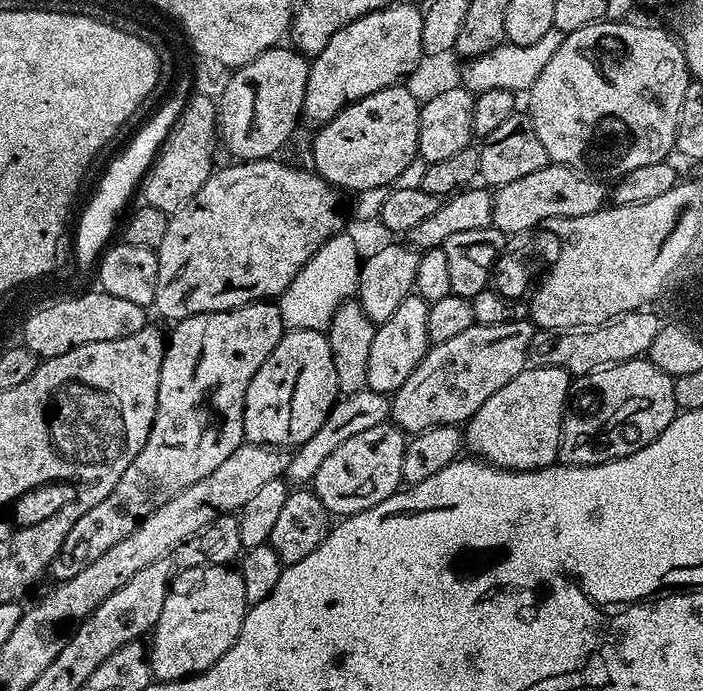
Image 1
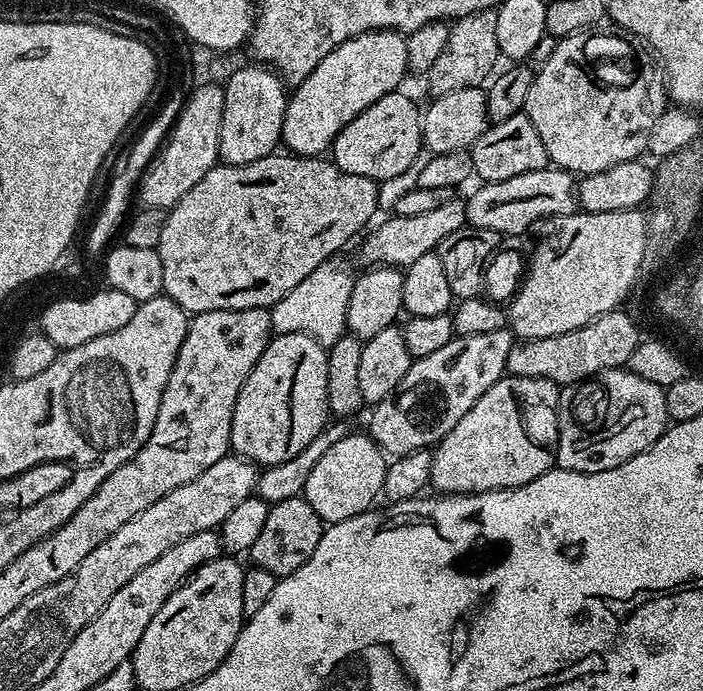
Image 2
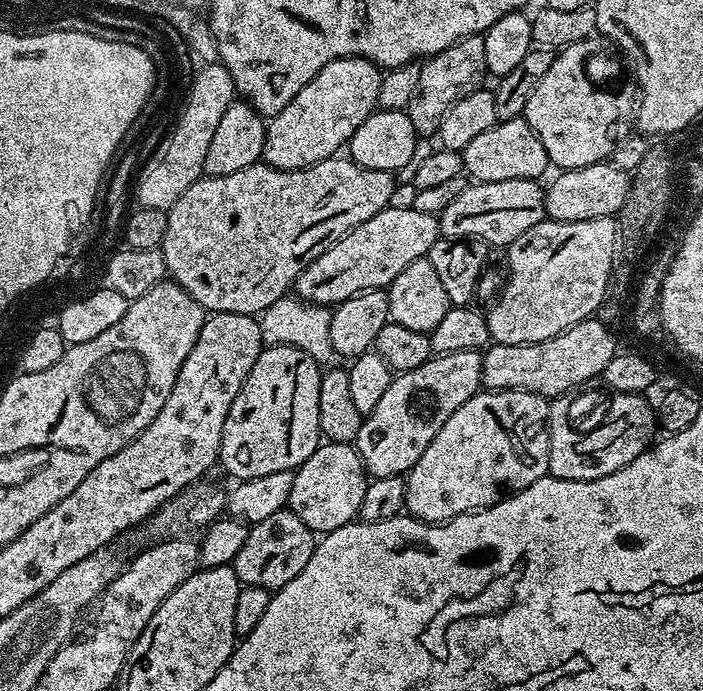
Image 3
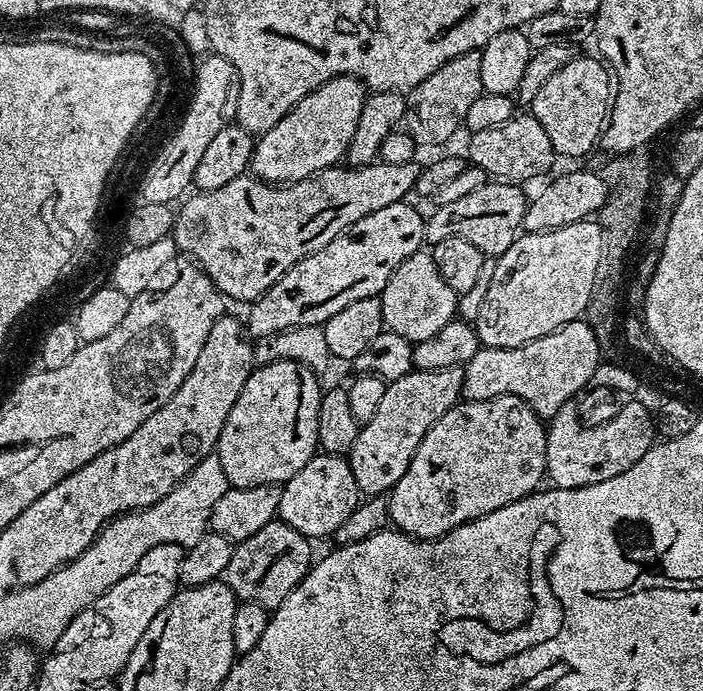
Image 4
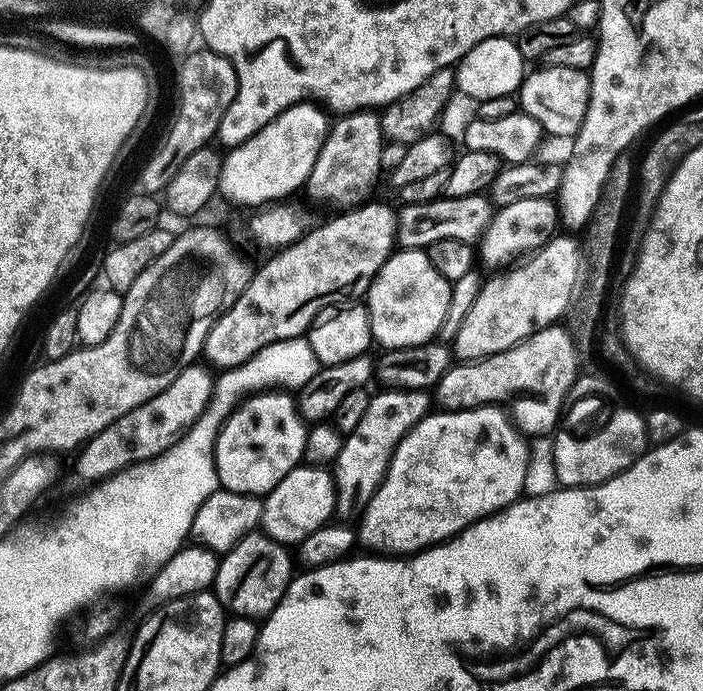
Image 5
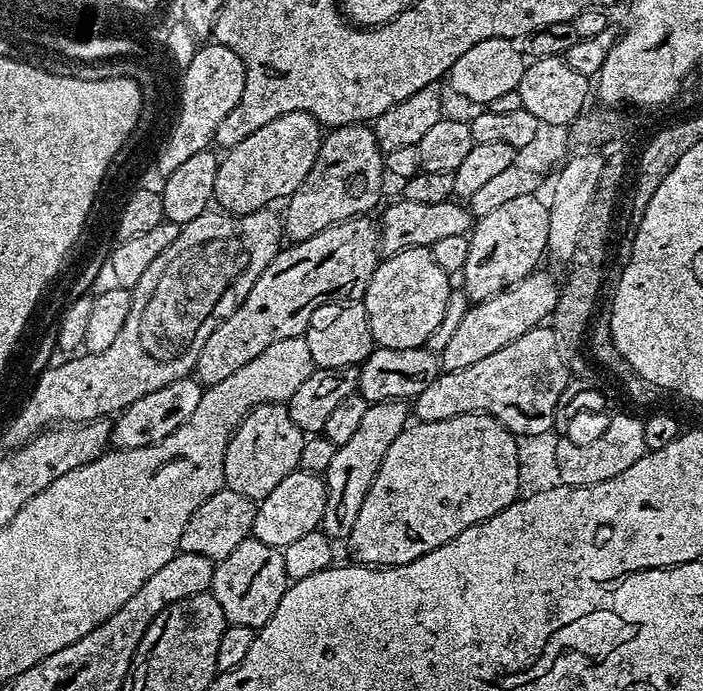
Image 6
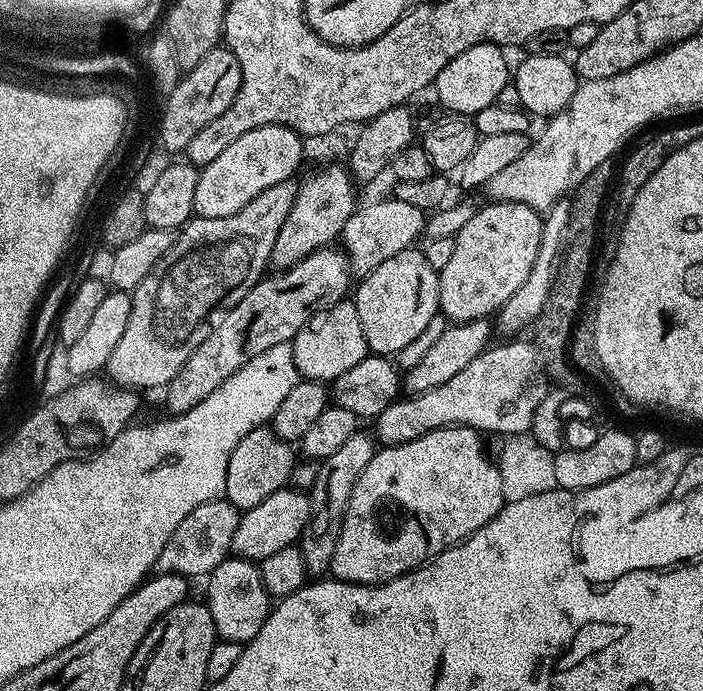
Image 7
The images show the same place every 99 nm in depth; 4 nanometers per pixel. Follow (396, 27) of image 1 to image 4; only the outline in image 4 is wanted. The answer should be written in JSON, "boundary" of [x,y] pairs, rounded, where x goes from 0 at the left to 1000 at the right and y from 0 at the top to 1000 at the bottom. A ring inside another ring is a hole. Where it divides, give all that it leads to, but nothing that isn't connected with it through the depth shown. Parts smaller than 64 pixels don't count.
{"boundary":[[[477,110],[474,116],[455,123],[440,139],[428,142],[384,188],[368,192],[358,216],[357,253],[378,266],[403,269],[444,255],[448,249],[457,249],[459,243],[482,239],[495,219],[495,207],[519,143],[518,123],[511,116],[505,116],[502,110]]]}

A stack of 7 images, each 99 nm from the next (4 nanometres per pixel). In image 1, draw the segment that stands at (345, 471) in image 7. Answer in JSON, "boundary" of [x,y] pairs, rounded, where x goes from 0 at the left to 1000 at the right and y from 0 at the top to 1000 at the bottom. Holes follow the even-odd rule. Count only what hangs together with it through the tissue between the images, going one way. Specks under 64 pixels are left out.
{"boundary":[[[755,462],[721,463],[703,472],[674,467],[669,478],[657,478],[640,495],[615,498],[600,524],[572,553],[572,559],[556,569],[556,612],[576,628],[605,625],[609,619],[630,614],[659,615],[697,570],[708,570],[720,553],[737,547],[754,521],[760,470]]]}

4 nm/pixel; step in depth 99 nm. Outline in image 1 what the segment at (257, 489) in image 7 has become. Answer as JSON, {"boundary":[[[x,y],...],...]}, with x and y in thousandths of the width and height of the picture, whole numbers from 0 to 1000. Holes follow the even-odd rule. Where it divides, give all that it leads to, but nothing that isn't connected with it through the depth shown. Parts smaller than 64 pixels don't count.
{"boundary":[[[417,475],[405,479],[404,488],[395,495],[395,501],[390,501],[384,518],[378,518],[378,524],[373,524],[373,530],[367,530],[367,541],[361,541],[361,547],[356,547],[356,559],[350,559],[350,582],[347,583],[349,638],[354,643],[385,643],[387,647],[400,651],[420,650],[422,645],[437,640],[441,634],[447,634],[452,616],[458,616],[458,611],[464,611],[464,599],[469,599],[469,593],[478,585],[484,572],[481,541],[475,541],[475,512],[469,512],[469,495],[467,493],[465,485],[452,478],[430,478],[428,475]]]}

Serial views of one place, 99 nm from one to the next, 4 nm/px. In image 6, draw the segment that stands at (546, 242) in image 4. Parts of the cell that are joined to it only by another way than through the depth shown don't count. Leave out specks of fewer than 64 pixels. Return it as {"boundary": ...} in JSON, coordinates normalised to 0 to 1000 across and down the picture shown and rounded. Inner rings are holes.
{"boundary":[[[764,391],[728,415],[703,425],[703,431],[673,438],[671,447],[644,472],[643,482],[632,498],[632,511],[624,511],[627,534],[634,538],[663,535],[663,530],[686,524],[686,518],[703,512],[703,507],[725,501],[725,495],[743,489],[743,483],[748,483],[755,475],[770,473],[784,459],[795,428],[794,411],[774,391]]]}

